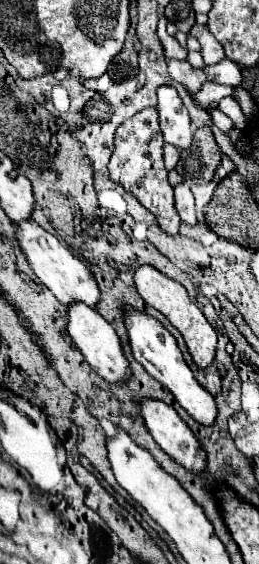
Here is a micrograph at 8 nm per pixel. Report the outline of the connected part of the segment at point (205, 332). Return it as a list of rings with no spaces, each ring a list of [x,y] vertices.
[[[141,266],[137,272],[135,272],[135,286],[137,286],[137,292],[141,294],[141,298],[157,308],[179,332],[181,336],[185,338],[185,344],[189,348],[189,354],[193,356],[195,364],[199,368],[207,368],[213,358],[215,358],[215,346],[217,346],[217,332],[211,328],[211,324],[205,320],[203,312],[197,308],[197,304],[189,298],[187,290],[175,282],[173,278],[167,278],[165,274],[161,274],[157,268],[153,266]]]

